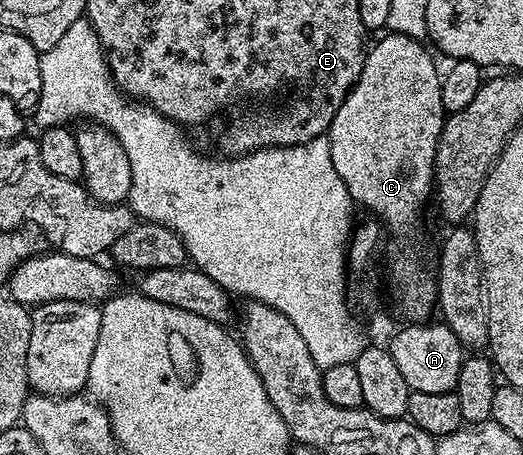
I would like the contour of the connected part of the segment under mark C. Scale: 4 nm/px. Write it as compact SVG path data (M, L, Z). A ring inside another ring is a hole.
M392 33L382 34L381 37L374 47L372 44L368 48L361 76L350 89L343 105L339 105L327 138L331 145L331 162L335 165L335 173L343 177L343 184L347 185L354 204L361 206L362 203L369 210L368 214L379 220L388 238L389 235L393 238L394 245L405 247L409 239L420 233L425 202L428 199L430 202L435 191L433 162L447 112L443 109L442 72L437 71L434 52L420 39Z

